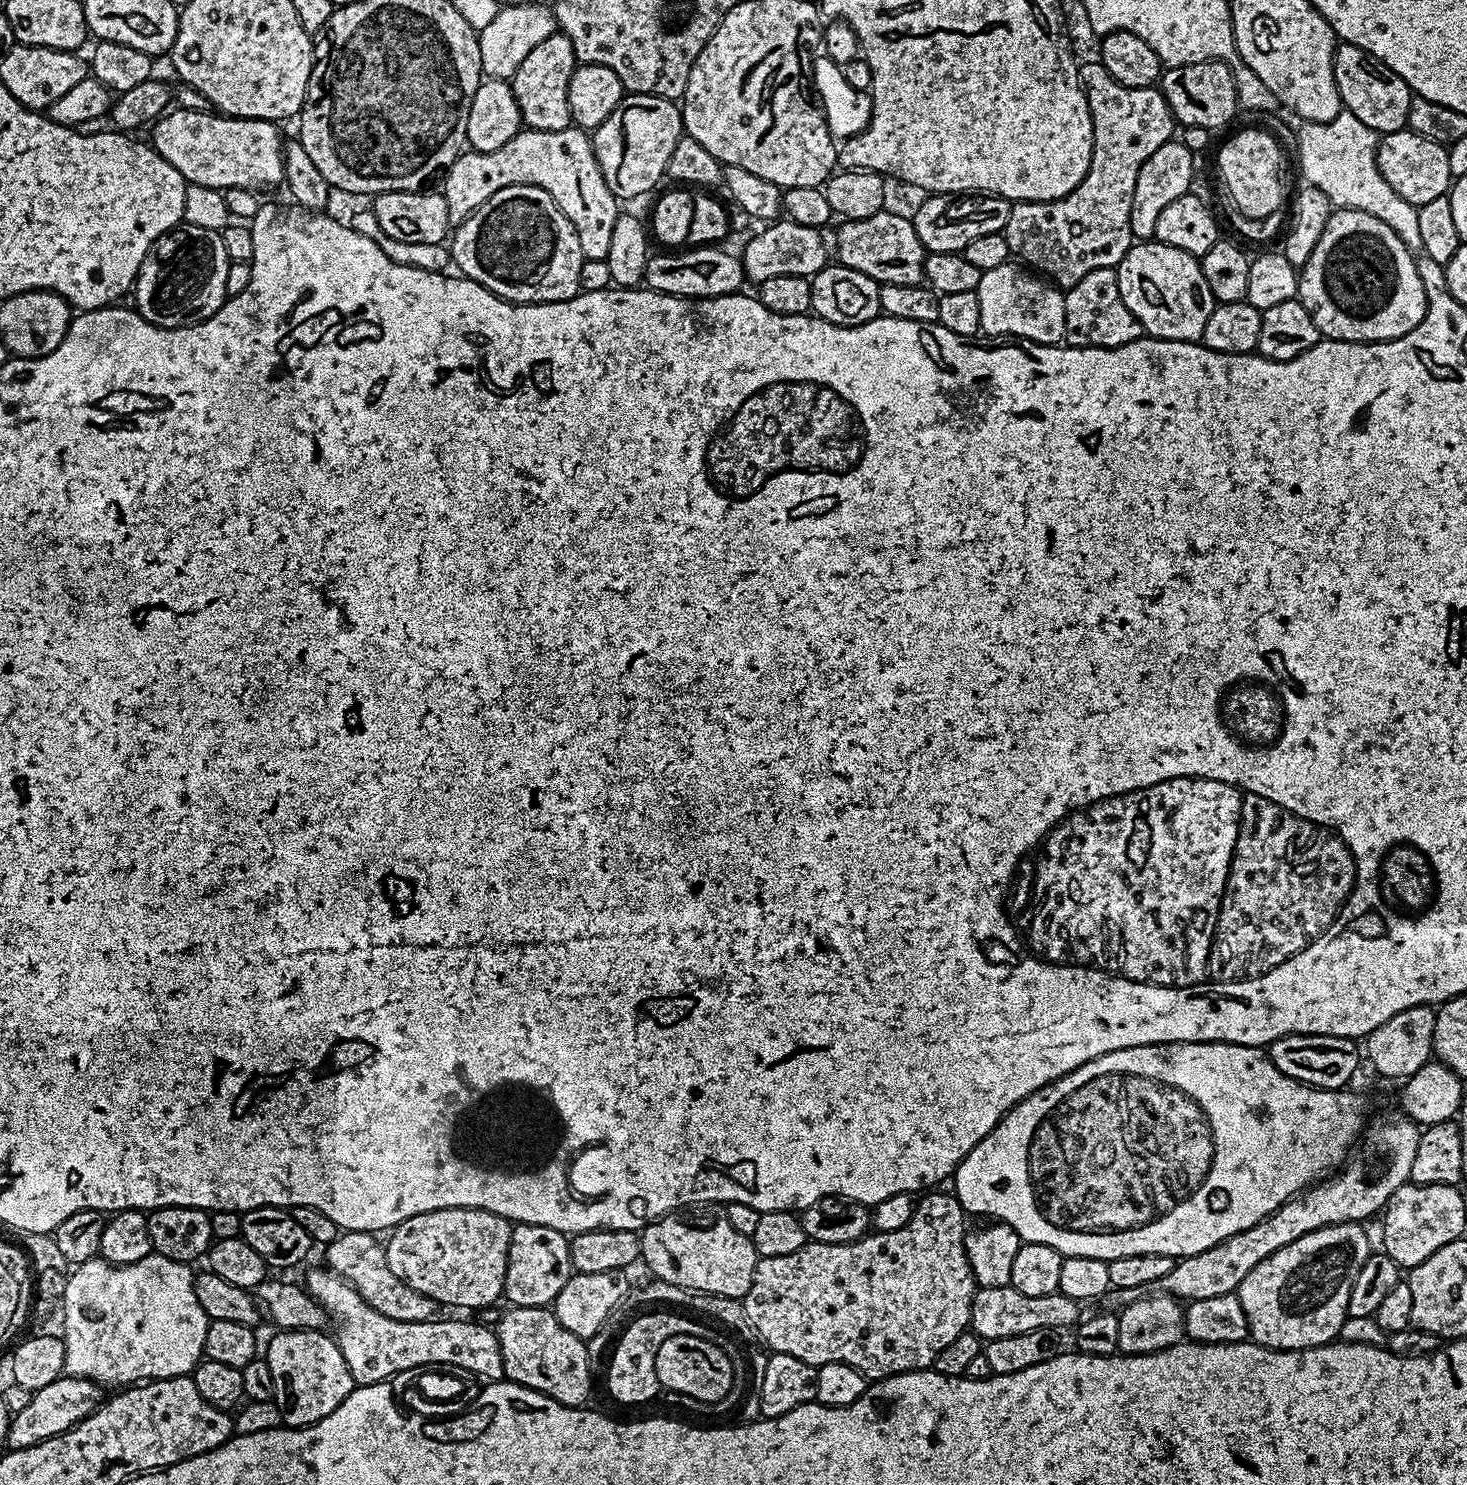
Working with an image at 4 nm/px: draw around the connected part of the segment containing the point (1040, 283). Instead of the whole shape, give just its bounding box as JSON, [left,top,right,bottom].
[976,261,1065,345]

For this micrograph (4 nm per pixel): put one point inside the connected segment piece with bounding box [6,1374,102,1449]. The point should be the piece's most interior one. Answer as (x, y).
(56, 1408)

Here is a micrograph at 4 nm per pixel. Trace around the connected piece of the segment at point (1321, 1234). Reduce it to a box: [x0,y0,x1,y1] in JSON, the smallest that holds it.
[1235,1223,1374,1352]

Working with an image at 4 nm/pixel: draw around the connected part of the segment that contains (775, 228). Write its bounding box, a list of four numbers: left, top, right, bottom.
[742,218,830,285]

